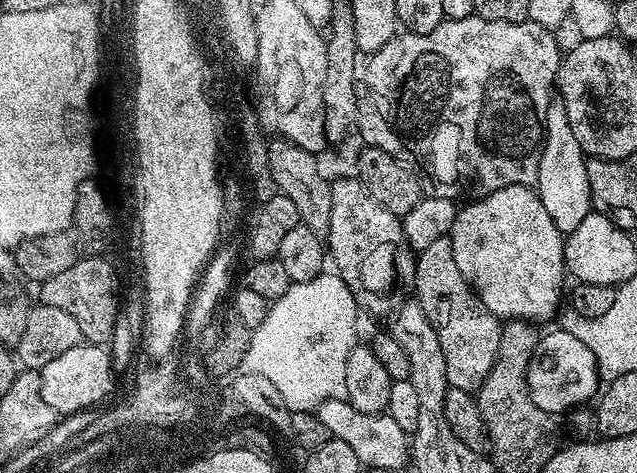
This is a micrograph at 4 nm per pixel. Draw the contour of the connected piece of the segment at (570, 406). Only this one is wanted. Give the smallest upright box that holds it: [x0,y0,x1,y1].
[527,330,599,416]

